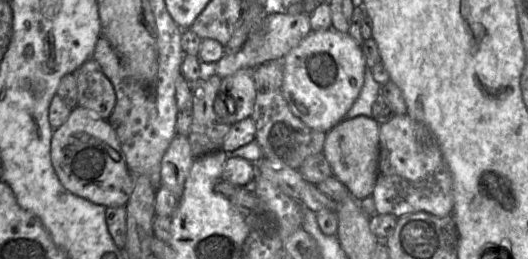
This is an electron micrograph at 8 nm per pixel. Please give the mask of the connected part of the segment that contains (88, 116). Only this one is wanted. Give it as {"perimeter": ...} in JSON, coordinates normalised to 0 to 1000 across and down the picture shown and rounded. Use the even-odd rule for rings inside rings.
{"perimeter":[[[146,405],[127,463],[102,498],[97,537],[97,625],[116,710],[131,741],[197,799],[239,795],[254,730],[222,517],[205,463]]]}

